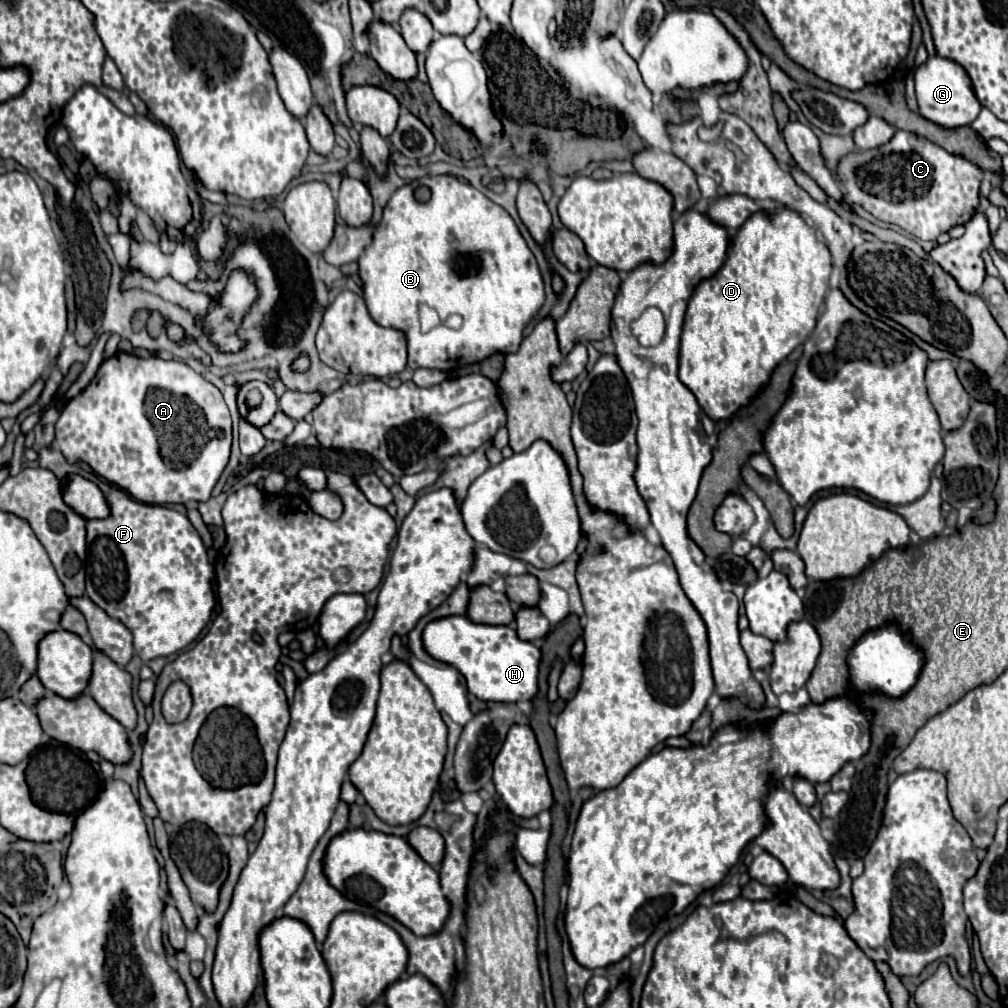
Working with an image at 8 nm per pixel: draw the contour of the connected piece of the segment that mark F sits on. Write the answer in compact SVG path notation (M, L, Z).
M117 486L111 488L105 500L111 514L103 520L87 520L87 598L131 630L135 654L143 662L169 656L201 634L215 606L211 586L215 570L209 564L203 540L189 518L177 510L137 502Z

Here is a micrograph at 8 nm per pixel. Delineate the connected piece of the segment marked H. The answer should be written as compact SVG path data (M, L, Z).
M445 616L425 626L423 646L431 658L457 668L465 676L469 692L479 700L517 702L537 694L541 652L535 644L519 640L513 626L475 624L467 616Z

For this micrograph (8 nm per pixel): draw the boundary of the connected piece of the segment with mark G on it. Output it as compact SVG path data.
M939 56L929 58L925 64L921 64L915 70L915 90L917 90L919 114L943 128L969 126L981 110L981 104L977 102L975 94L971 90L971 82L967 80L967 74L963 72L963 68L955 62L939 58Z

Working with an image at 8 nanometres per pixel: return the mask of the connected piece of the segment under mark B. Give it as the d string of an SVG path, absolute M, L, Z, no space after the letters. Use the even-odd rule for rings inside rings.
M425 176L399 188L387 202L379 224L373 230L369 248L359 256L359 276L363 280L363 298L367 302L369 288L369 314L381 326L391 326L407 334L409 366L453 370L473 362L485 360L489 354L511 354L519 350L525 324L535 316L545 300L543 280L535 256L527 248L513 218L489 198L485 198L471 184L463 184L453 176ZM425 184L431 190L427 202L415 198L415 188ZM419 304L429 304L445 314L459 314L463 324L459 330L445 328L443 324L431 332L421 332Z

